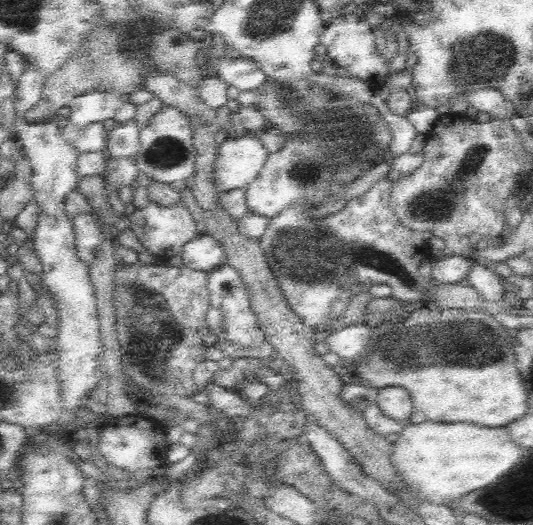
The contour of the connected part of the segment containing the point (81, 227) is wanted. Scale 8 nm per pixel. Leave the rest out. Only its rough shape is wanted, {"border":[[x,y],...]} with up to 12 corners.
{"border":[[94,212],[72,216],[78,258],[90,266],[102,244]]}

